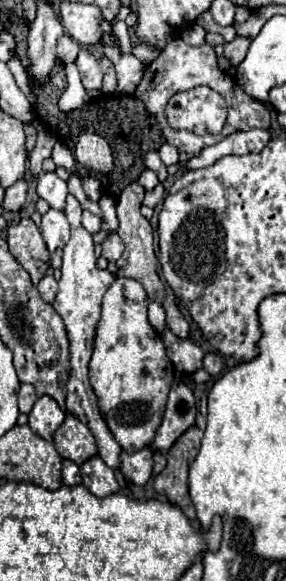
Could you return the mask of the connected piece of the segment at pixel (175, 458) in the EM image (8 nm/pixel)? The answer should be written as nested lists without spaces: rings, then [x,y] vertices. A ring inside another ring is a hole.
[[[192,425],[168,451],[168,465],[166,469],[156,475],[154,479],[154,489],[168,497],[168,501],[176,503],[184,515],[196,523],[196,511],[192,505],[192,499],[188,495],[188,467],[198,455],[200,441],[202,441],[202,431]]]

